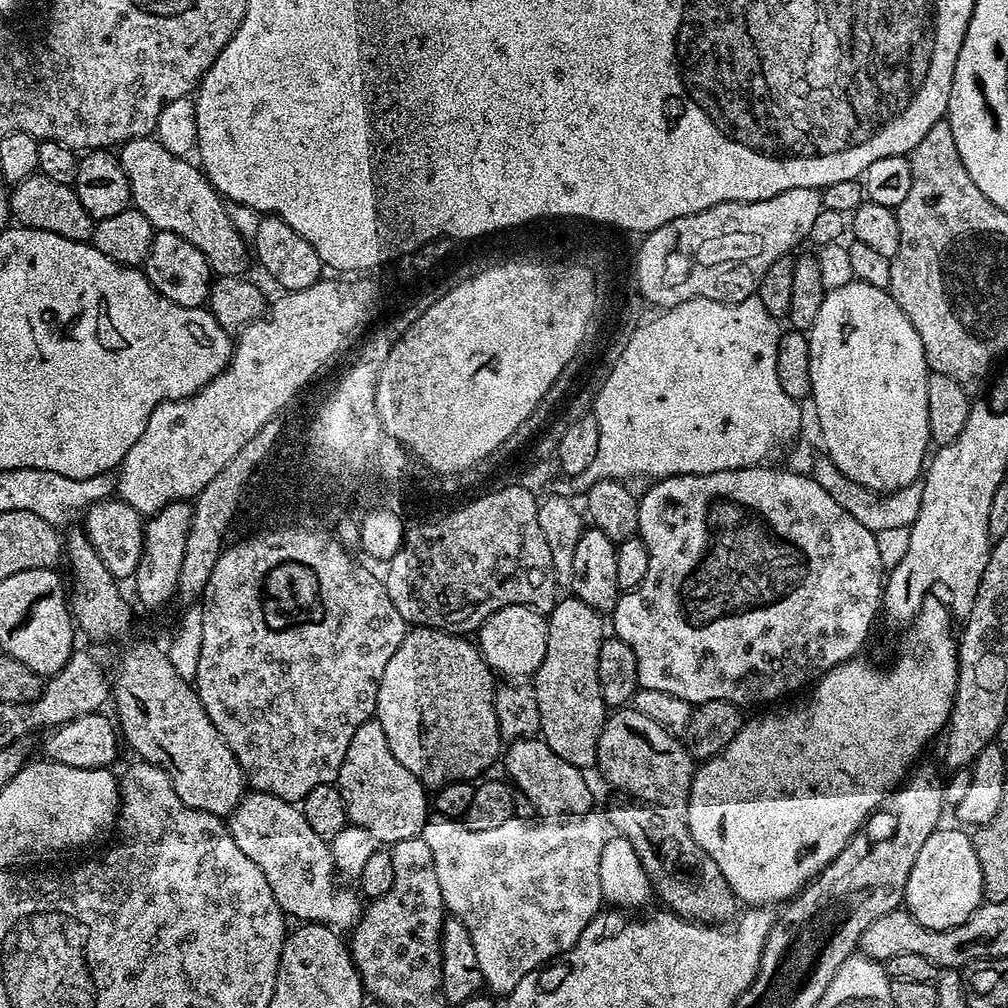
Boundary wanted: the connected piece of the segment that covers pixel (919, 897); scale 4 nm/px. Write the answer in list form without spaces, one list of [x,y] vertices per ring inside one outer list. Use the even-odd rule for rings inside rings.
[[[941,826],[926,838],[918,859],[910,869],[910,878],[906,878],[903,907],[930,930],[962,926],[962,922],[966,922],[966,918],[985,903],[982,866],[978,866],[972,837],[963,827],[955,827]]]

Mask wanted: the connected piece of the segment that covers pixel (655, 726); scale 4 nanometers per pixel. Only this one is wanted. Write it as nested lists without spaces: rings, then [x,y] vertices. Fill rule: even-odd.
[[[634,706],[613,711],[605,720],[598,740],[596,762],[598,772],[633,801],[661,804],[677,810],[687,805],[694,775],[692,753],[673,733]]]

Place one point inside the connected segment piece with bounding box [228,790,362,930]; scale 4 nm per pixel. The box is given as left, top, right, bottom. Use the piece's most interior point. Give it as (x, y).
(300, 867)

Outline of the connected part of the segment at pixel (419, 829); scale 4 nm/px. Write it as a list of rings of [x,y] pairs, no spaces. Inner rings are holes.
[[[374,718],[354,730],[354,738],[350,738],[350,746],[346,746],[346,758],[342,758],[336,784],[342,794],[342,802],[346,802],[349,821],[370,830],[381,845],[391,846],[403,840],[414,840],[423,833],[430,815],[429,793],[425,784],[410,774],[398,758],[394,758],[386,730],[382,730]]]

